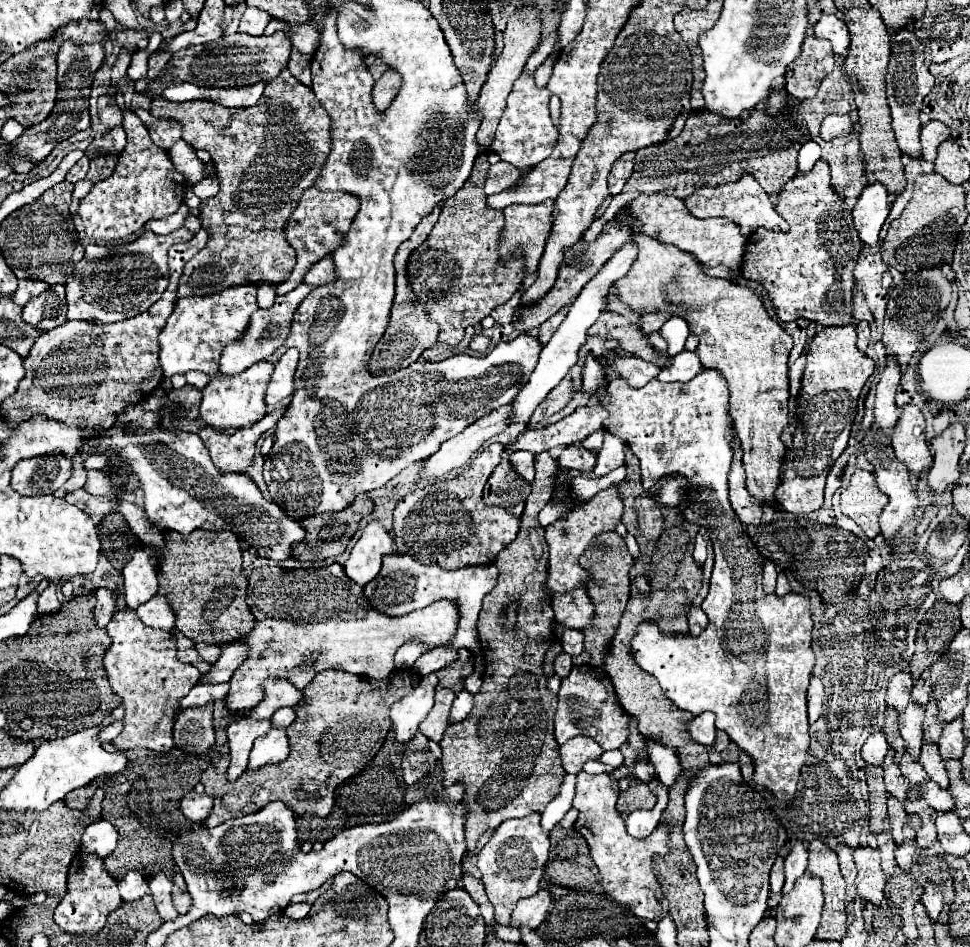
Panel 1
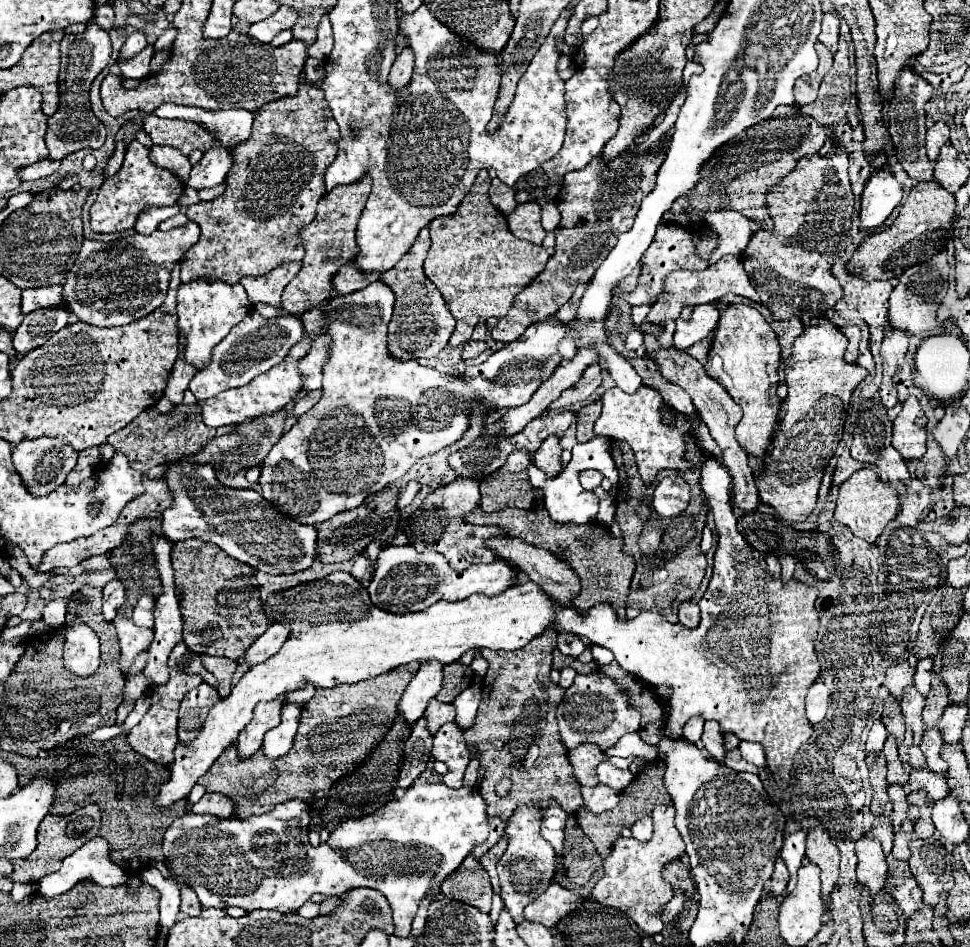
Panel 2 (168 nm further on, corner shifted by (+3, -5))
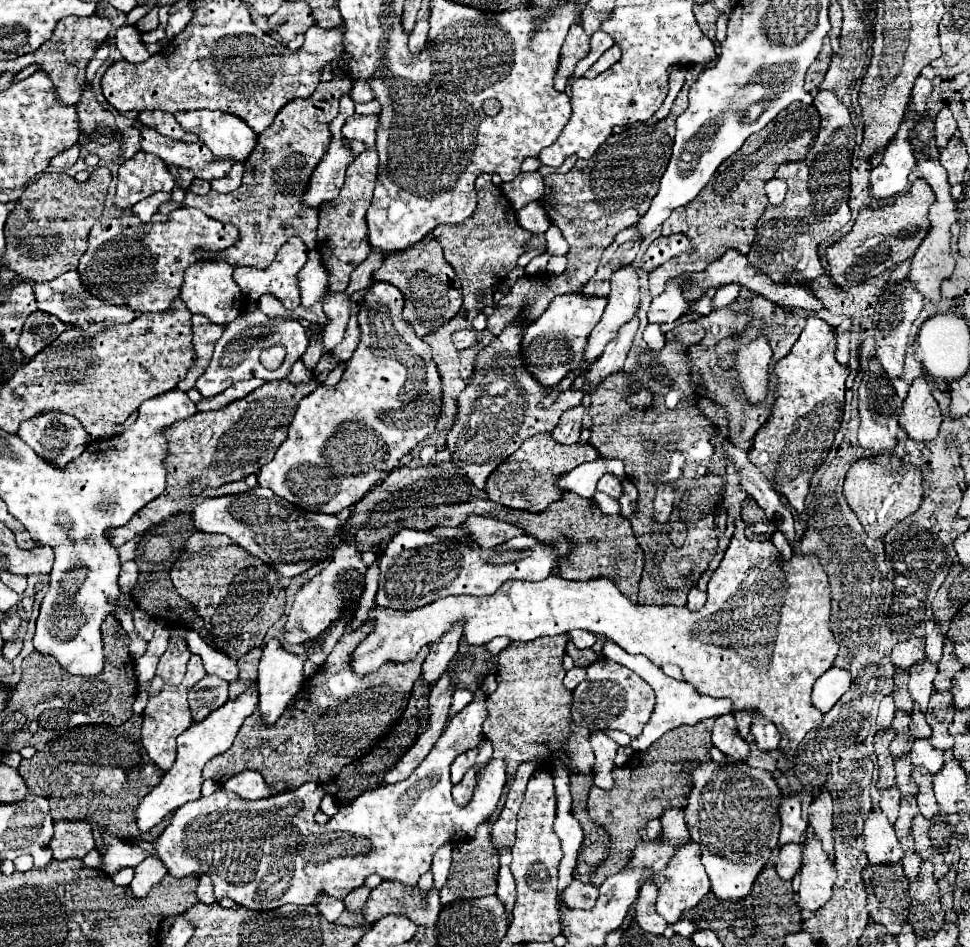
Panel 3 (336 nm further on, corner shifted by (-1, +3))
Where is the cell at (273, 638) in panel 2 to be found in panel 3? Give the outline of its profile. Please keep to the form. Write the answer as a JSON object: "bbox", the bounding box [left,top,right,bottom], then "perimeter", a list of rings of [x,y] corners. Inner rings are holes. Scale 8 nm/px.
{"bbox":[283,542,367,644],"perimeter":[[[341,542],[329,566],[321,574],[305,582],[303,588],[295,594],[295,602],[283,626],[285,642],[301,644],[301,642],[313,640],[315,634],[321,634],[323,630],[327,630],[327,626],[339,618],[345,602],[357,600],[361,596],[365,570],[367,570],[367,564],[363,564],[361,554],[355,550],[355,546],[351,542]]]}

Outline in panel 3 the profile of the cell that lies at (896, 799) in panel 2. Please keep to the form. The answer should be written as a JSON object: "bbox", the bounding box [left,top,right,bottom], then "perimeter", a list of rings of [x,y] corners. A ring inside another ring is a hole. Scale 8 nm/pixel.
{"bbox":[895,756,917,796],"perimeter":[[[901,756],[899,760],[895,760],[895,784],[897,788],[901,790],[901,796],[907,796],[907,794],[917,794],[917,788],[915,784],[911,782],[911,762],[907,756]]]}

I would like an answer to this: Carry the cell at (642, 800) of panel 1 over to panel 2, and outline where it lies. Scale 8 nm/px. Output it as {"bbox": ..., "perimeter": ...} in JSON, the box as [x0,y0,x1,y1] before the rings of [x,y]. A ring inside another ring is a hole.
{"bbox":[577,758,673,858],"perimeter":[[[657,758],[657,760],[649,762],[645,766],[645,770],[639,772],[625,790],[619,792],[619,804],[613,810],[607,810],[607,812],[594,815],[583,806],[577,812],[577,820],[579,820],[581,828],[583,828],[583,832],[595,844],[597,852],[601,854],[601,858],[607,858],[609,856],[609,850],[613,848],[615,840],[621,836],[621,830],[623,828],[631,828],[643,816],[651,816],[651,810],[657,804],[673,804],[673,800],[671,800],[665,784],[663,784],[663,774],[665,774],[665,762],[661,758]]]}

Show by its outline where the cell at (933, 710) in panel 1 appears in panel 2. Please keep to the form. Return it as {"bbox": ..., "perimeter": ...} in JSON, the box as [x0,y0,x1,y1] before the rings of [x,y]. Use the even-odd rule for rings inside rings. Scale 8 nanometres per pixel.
{"bbox":[923,674,949,724],"perimeter":[[[933,674],[933,680],[931,680],[931,690],[927,694],[927,706],[923,710],[923,720],[925,724],[937,724],[945,706],[949,704],[949,698],[947,698],[947,686],[943,686],[943,682],[937,678],[937,674]]]}

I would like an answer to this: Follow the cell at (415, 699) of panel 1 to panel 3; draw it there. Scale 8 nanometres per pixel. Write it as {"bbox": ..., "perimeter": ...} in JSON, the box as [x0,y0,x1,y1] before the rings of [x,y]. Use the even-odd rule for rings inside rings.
{"bbox":[421,624,461,686],"perimeter":[[[457,624],[449,634],[445,634],[439,642],[431,644],[429,648],[429,656],[425,658],[423,662],[423,668],[421,668],[421,678],[427,686],[435,684],[441,674],[447,670],[451,658],[455,656],[457,652],[457,644],[459,644],[459,638],[461,638],[461,626]]]}

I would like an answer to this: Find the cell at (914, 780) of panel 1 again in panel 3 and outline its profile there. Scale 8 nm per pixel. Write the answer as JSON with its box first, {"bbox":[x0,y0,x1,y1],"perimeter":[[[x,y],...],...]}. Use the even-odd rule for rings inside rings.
{"bbox":[911,706,931,738],"perimeter":[[[913,706],[913,712],[911,712],[911,734],[915,738],[929,738],[931,736],[931,728],[925,722],[925,716],[919,712],[917,706]]]}

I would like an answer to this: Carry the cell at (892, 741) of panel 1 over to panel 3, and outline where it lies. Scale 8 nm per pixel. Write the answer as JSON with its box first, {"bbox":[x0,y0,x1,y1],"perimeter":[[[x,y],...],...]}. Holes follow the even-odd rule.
{"bbox":[893,670,913,710],"perimeter":[[[897,670],[895,672],[895,690],[893,690],[893,700],[895,700],[895,708],[897,710],[913,710],[913,702],[911,696],[907,692],[907,678],[909,674],[905,670]]]}

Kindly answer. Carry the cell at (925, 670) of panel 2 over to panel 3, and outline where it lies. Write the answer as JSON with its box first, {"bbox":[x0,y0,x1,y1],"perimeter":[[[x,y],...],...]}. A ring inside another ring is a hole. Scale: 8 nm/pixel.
{"bbox":[925,630,945,666],"perimeter":[[[933,630],[933,632],[927,636],[927,640],[925,640],[925,658],[927,658],[933,666],[937,666],[939,660],[941,660],[943,640],[945,640],[945,638],[941,636],[939,630]]]}

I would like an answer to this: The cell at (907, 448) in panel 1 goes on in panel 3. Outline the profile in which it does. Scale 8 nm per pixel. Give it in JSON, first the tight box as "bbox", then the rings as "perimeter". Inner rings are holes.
{"bbox":[899,378,941,442],"perimeter":[[[915,378],[903,402],[903,414],[899,418],[901,430],[915,442],[927,442],[937,438],[939,424],[941,412],[925,378]]]}

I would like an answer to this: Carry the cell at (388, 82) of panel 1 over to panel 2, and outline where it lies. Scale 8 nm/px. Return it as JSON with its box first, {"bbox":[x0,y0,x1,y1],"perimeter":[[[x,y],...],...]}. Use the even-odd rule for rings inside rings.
{"bbox":[389,48,415,90],"perimeter":[[[403,48],[403,52],[397,56],[391,74],[389,74],[389,84],[391,88],[399,90],[403,86],[409,84],[411,74],[413,74],[413,62],[415,62],[415,54],[411,48]]]}

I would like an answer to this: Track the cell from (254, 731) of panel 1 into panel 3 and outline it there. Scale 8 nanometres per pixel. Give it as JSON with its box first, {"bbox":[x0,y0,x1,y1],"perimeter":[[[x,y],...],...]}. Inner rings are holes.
{"bbox":[257,640,303,724],"perimeter":[[[279,640],[267,642],[263,648],[263,656],[259,660],[259,678],[257,678],[257,688],[259,688],[259,710],[261,718],[265,724],[275,724],[277,718],[285,712],[289,700],[301,690],[303,684],[303,660],[295,654],[289,654],[281,648]]]}

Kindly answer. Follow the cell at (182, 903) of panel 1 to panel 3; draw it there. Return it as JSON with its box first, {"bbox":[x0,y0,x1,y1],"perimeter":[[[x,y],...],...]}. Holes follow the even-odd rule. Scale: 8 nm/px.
{"bbox":[195,874,215,904],"perimeter":[[[203,874],[199,878],[199,886],[197,886],[195,894],[197,894],[197,900],[203,902],[203,904],[213,904],[215,902],[215,898],[213,898],[213,884],[211,884],[207,874]]]}

